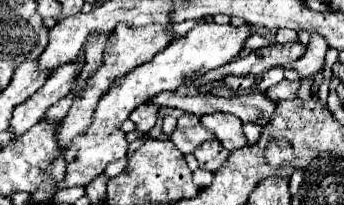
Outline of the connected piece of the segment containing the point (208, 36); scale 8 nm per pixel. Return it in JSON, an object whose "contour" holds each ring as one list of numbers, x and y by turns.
{"contour":[[198,23,194,29,190,29,184,37,174,39,164,51,160,51,152,61,144,63,142,67,130,71,110,93,102,97,98,103,98,109,94,111,94,121,86,135,76,137,72,147,64,151,64,157,68,161,68,171,62,183,58,183,60,189,74,187,74,185,88,185,96,175,104,173,106,165,122,159,128,151,126,135,120,131,120,123,128,119,128,115,154,95,162,91,174,91,178,85,182,85,182,77,186,73,206,73,210,69,222,67,226,61,232,61,242,49,246,39,252,35,250,25,234,27,234,25,218,25,218,23]]}

